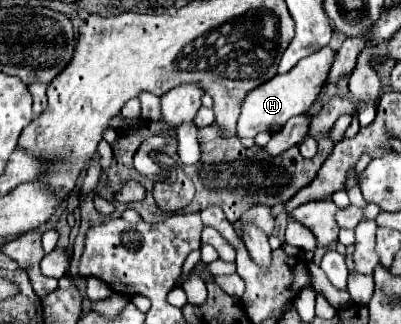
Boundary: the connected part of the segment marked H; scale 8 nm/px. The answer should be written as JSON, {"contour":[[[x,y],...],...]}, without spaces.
{"contour":[[[326,46],[318,54],[302,58],[302,62],[298,62],[290,72],[278,74],[270,82],[250,90],[240,110],[240,138],[254,138],[258,132],[268,132],[270,126],[284,126],[292,116],[306,114],[306,110],[320,94],[332,62],[334,52]]]}

